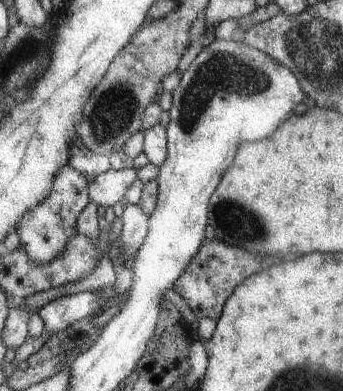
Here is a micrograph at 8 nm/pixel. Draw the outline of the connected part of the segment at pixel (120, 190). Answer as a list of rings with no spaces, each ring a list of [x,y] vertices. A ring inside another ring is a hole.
[[[123,168],[123,170],[113,170],[99,174],[93,180],[89,194],[92,195],[93,202],[97,207],[103,206],[106,209],[121,202],[129,187],[138,179],[134,168]]]

